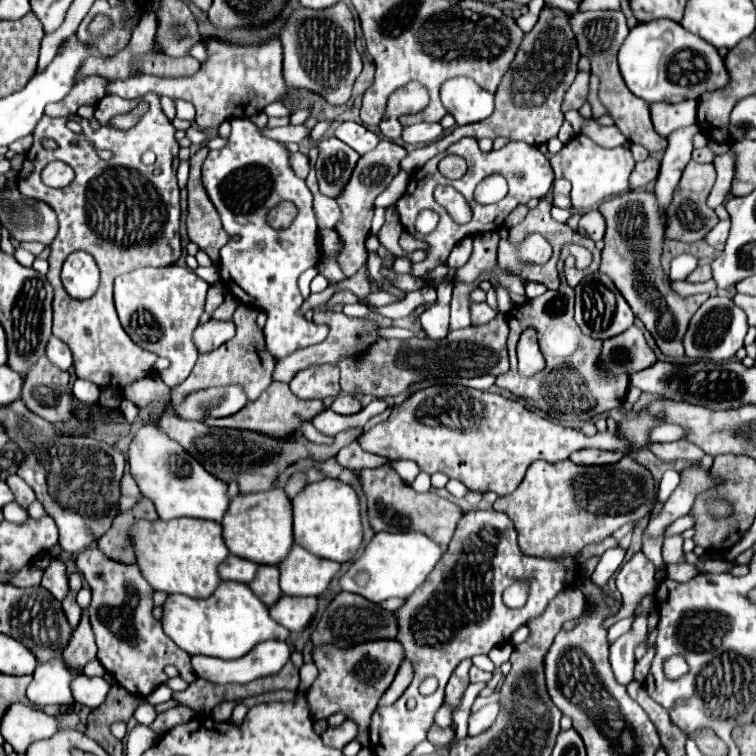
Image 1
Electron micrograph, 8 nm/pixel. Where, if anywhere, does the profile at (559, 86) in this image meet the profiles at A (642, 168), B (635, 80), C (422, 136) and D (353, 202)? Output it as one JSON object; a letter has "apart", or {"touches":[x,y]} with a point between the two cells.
{"A":"apart","B":"apart","C":{"touches":[434,141]},"D":{"touches":[402,159]}}

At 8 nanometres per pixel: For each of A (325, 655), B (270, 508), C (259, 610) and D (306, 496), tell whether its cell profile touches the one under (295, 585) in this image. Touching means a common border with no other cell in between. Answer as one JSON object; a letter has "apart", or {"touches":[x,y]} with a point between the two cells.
{"A":"apart","B":{"touches":[287,556]},"C":"apart","D":{"touches":[317,555]}}

